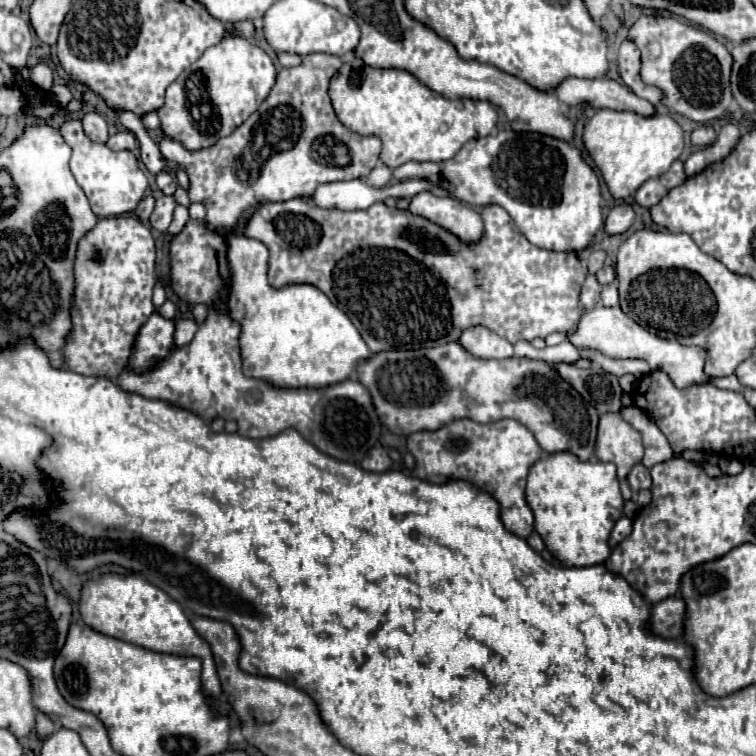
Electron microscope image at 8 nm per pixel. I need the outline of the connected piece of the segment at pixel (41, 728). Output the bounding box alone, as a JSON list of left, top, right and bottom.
[36,712,56,740]

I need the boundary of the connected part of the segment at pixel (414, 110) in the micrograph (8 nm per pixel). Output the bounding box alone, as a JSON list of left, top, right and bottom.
[330,58,498,168]

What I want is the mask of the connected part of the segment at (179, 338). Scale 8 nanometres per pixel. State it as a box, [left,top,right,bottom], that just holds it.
[176,320,196,348]

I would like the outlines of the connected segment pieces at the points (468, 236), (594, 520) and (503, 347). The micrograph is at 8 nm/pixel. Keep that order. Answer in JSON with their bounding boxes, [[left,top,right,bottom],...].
[[408,192,482,242],[526,452,624,566],[460,326,514,358]]

